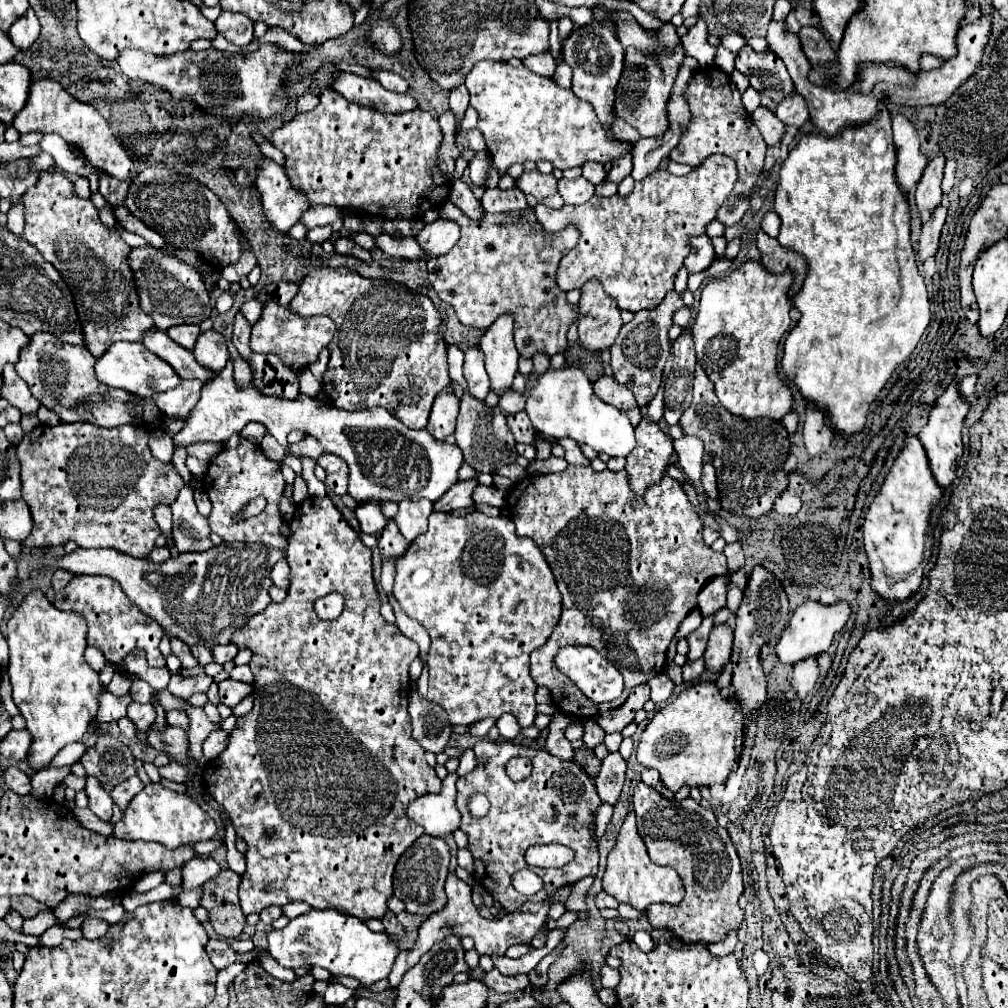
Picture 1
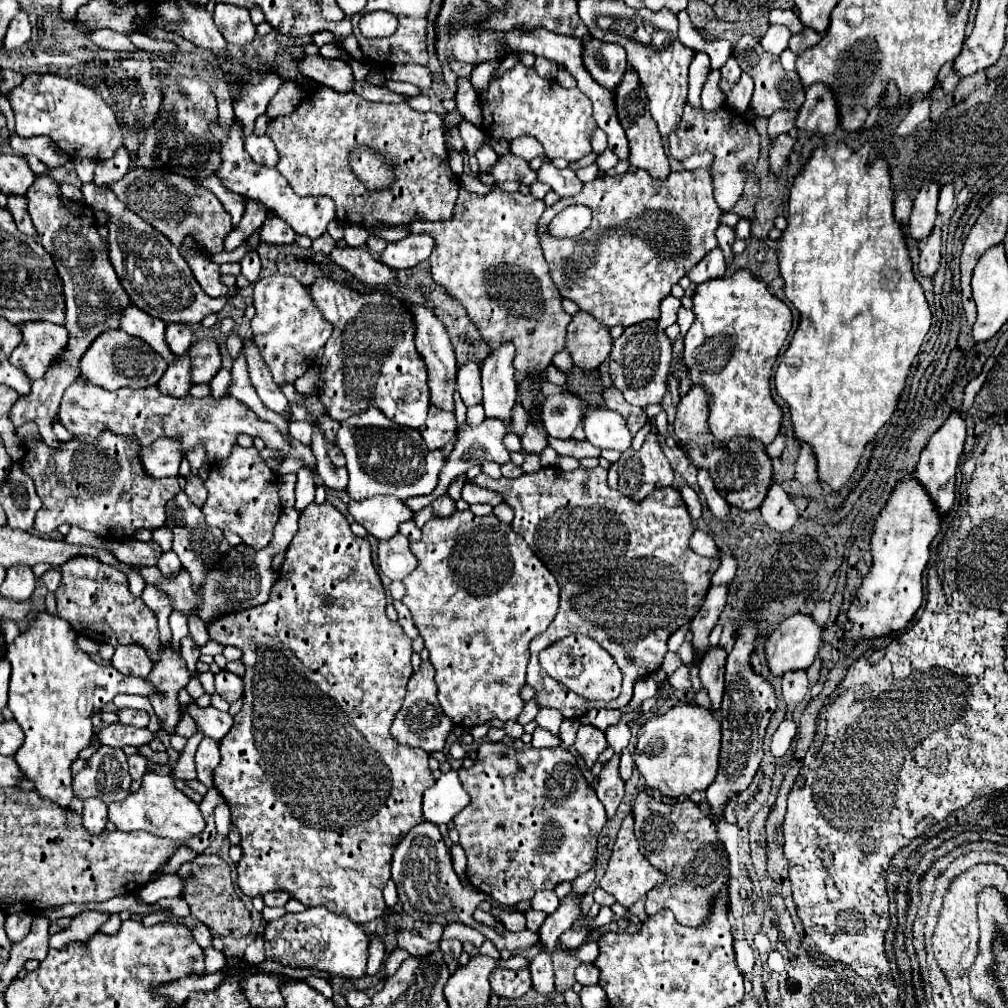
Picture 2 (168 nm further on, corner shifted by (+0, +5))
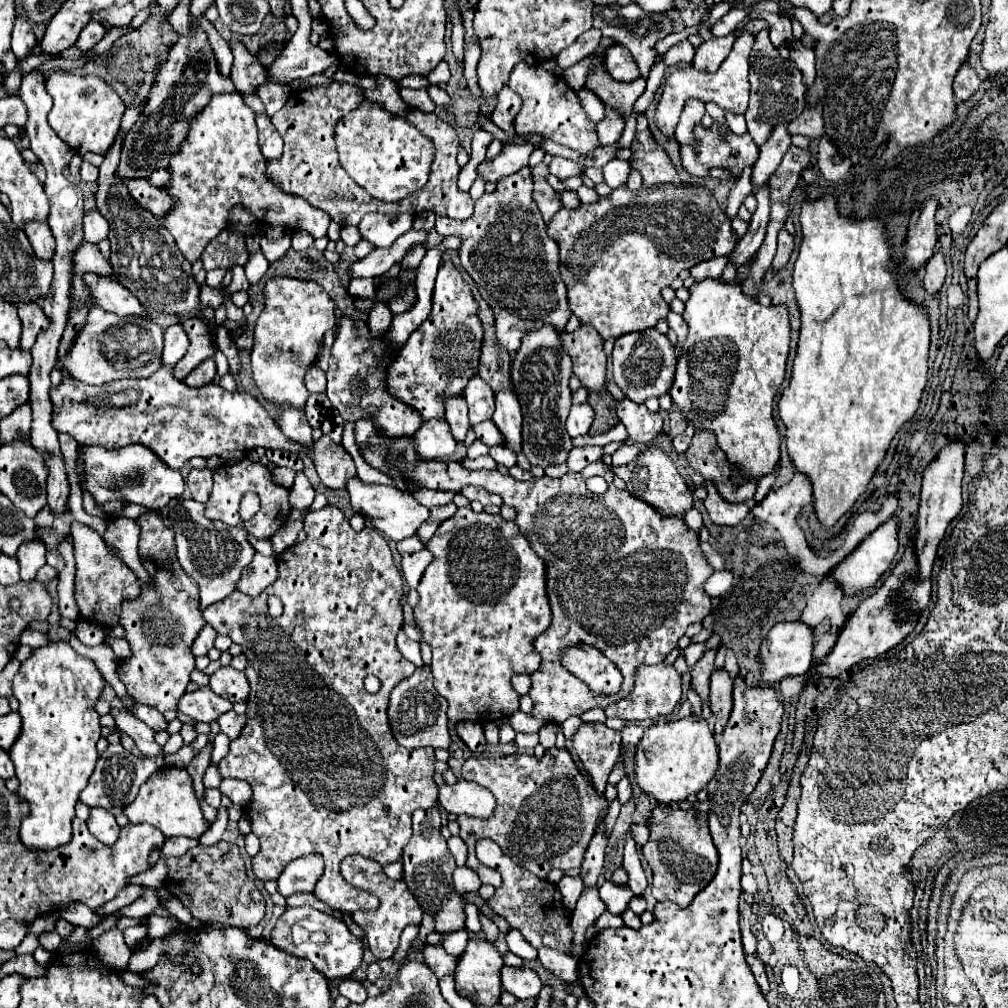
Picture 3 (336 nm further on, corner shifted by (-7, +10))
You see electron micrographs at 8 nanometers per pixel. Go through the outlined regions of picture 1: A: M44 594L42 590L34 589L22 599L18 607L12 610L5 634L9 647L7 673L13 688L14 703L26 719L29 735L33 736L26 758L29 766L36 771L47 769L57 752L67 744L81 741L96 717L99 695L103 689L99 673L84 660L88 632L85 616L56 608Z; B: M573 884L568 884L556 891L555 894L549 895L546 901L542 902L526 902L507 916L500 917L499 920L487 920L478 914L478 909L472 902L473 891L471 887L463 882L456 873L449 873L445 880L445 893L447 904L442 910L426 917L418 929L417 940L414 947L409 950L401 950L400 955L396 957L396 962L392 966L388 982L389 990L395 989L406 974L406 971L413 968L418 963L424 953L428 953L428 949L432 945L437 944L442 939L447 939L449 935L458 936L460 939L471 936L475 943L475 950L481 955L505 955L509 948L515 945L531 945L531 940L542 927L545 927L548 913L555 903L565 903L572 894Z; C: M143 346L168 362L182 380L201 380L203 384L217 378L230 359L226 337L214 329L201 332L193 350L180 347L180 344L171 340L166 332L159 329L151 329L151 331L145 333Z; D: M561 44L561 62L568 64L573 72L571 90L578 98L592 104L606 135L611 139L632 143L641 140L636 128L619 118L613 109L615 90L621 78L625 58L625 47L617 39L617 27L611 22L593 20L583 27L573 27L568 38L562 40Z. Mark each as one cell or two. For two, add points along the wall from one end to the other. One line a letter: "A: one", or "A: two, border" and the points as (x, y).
A: one
B: one
C: two, border (193, 350), (194, 357), (200, 363), (211, 371), (218, 373)
D: two, border (612, 108), (610, 131), (615, 138)

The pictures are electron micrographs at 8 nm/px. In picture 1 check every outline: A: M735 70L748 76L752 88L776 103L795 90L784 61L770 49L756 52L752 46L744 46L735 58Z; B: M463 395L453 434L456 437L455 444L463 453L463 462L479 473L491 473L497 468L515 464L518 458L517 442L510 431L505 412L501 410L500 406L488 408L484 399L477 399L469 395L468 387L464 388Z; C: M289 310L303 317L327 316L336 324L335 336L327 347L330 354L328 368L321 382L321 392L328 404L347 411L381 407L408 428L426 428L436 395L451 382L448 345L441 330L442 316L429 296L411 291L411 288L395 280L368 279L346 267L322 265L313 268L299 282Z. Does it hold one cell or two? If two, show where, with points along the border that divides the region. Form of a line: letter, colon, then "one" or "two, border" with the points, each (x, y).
A: one
B: one
C: one

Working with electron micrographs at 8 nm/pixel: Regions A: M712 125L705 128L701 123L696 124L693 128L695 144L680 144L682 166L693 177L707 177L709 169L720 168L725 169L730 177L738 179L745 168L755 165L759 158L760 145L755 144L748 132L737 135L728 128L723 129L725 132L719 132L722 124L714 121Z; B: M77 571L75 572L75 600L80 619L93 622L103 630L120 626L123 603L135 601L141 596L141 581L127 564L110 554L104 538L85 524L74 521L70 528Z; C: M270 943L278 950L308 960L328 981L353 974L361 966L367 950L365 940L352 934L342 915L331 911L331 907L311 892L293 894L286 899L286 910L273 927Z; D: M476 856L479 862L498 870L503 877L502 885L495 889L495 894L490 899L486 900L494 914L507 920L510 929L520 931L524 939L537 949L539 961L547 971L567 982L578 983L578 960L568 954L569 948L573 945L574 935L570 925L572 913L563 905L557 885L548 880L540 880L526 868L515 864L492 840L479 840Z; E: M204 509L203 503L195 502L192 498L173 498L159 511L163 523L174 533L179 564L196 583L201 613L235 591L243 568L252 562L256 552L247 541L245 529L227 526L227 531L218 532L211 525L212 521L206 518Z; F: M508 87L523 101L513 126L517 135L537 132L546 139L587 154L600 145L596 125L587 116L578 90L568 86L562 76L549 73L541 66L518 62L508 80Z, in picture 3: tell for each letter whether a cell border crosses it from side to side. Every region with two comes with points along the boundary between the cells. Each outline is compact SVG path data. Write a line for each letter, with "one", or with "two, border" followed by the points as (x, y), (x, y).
A: one
B: one
C: two, border (286, 907), (309, 905), (321, 911), (332, 912)
D: two, border (537, 949), (546, 945), (567, 953)
E: one
F: one

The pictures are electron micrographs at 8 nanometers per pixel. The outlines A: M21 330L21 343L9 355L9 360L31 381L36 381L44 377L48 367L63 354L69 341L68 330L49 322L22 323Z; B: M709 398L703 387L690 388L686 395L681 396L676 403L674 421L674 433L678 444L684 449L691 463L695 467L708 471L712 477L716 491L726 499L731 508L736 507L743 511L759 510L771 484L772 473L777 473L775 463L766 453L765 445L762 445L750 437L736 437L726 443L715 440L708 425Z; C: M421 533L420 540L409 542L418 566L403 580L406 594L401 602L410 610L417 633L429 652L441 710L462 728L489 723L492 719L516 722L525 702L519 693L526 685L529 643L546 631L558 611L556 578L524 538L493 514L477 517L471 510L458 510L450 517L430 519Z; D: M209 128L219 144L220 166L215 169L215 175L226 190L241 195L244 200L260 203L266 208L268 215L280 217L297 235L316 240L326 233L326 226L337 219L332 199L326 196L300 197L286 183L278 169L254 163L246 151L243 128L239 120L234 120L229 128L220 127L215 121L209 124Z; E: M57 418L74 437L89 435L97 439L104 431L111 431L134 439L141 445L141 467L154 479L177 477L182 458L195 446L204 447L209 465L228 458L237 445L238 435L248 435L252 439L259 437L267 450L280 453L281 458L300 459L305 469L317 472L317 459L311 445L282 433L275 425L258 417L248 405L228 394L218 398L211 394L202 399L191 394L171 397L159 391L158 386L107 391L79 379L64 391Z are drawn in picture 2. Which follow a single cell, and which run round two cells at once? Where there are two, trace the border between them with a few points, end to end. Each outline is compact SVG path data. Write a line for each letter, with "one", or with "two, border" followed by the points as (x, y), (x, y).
A: one
B: one
C: one
D: one
E: two, border (141, 446), (150, 444), (161, 436), (176, 438), (179, 442), (180, 453), (183, 456)

